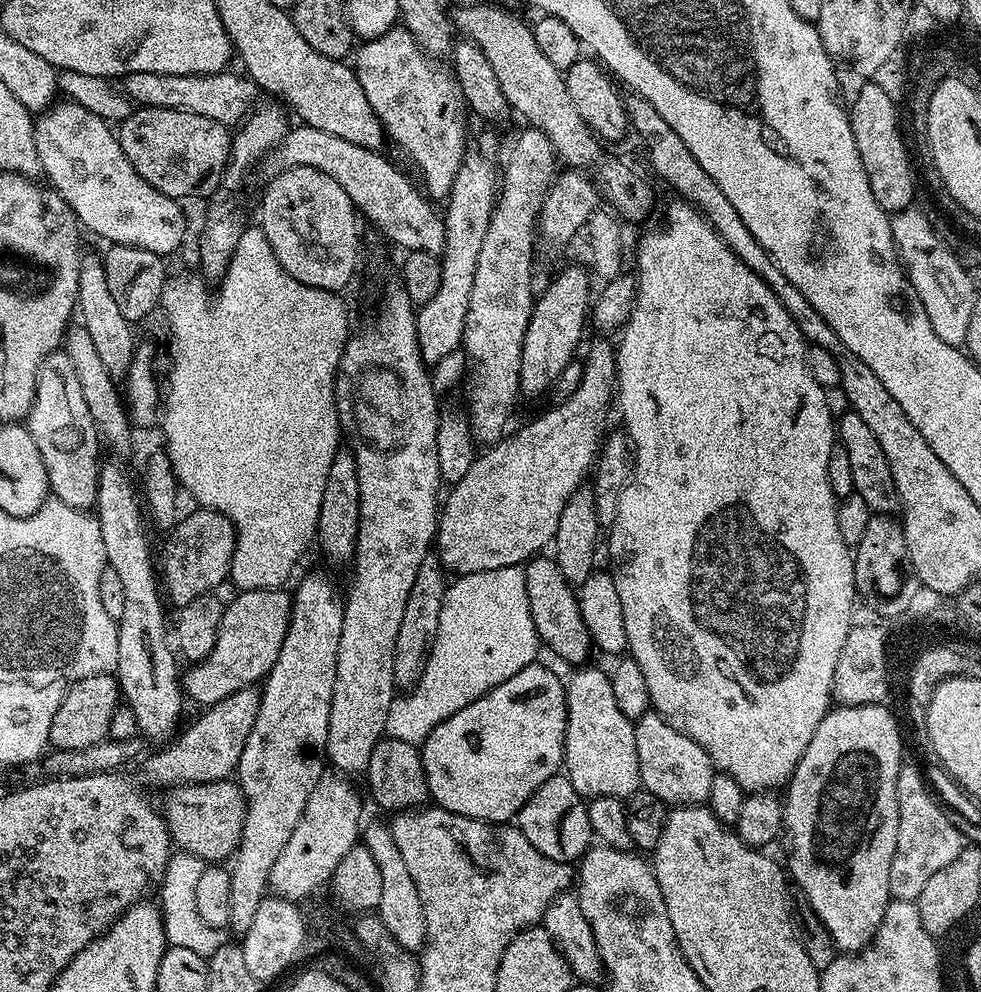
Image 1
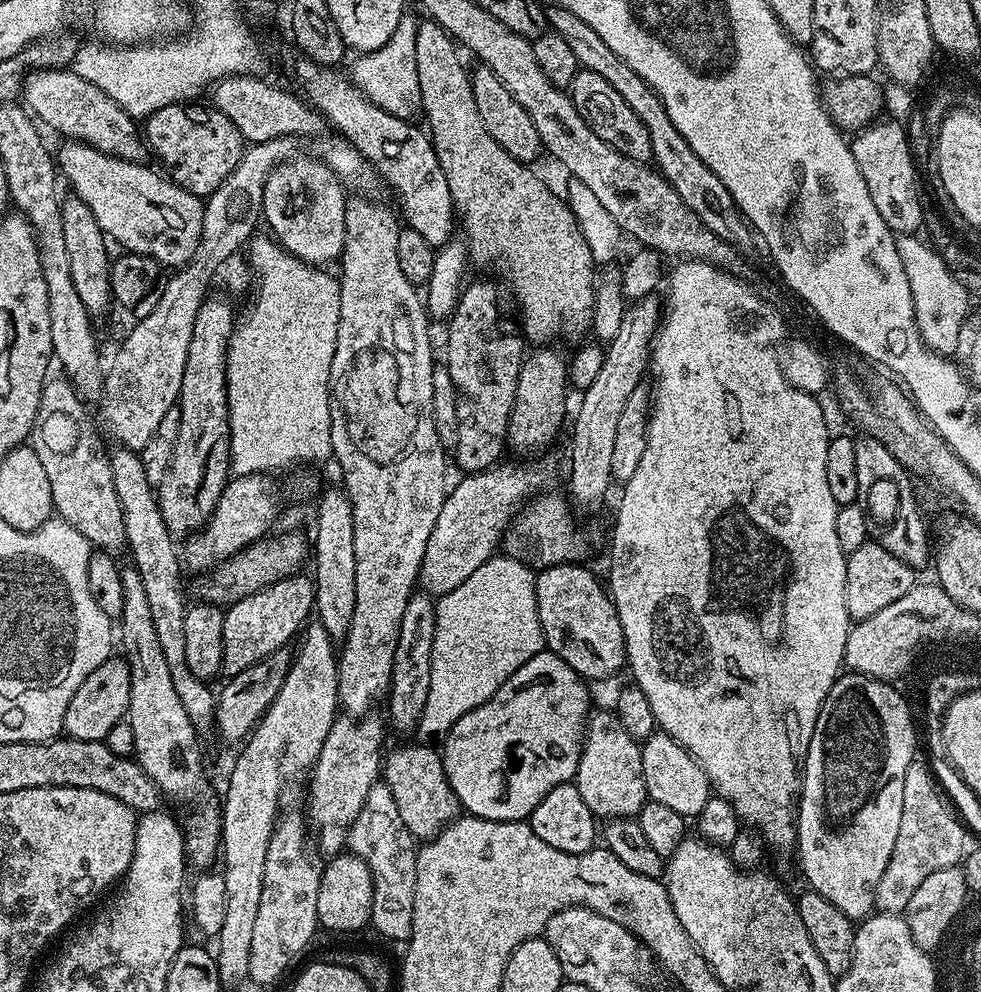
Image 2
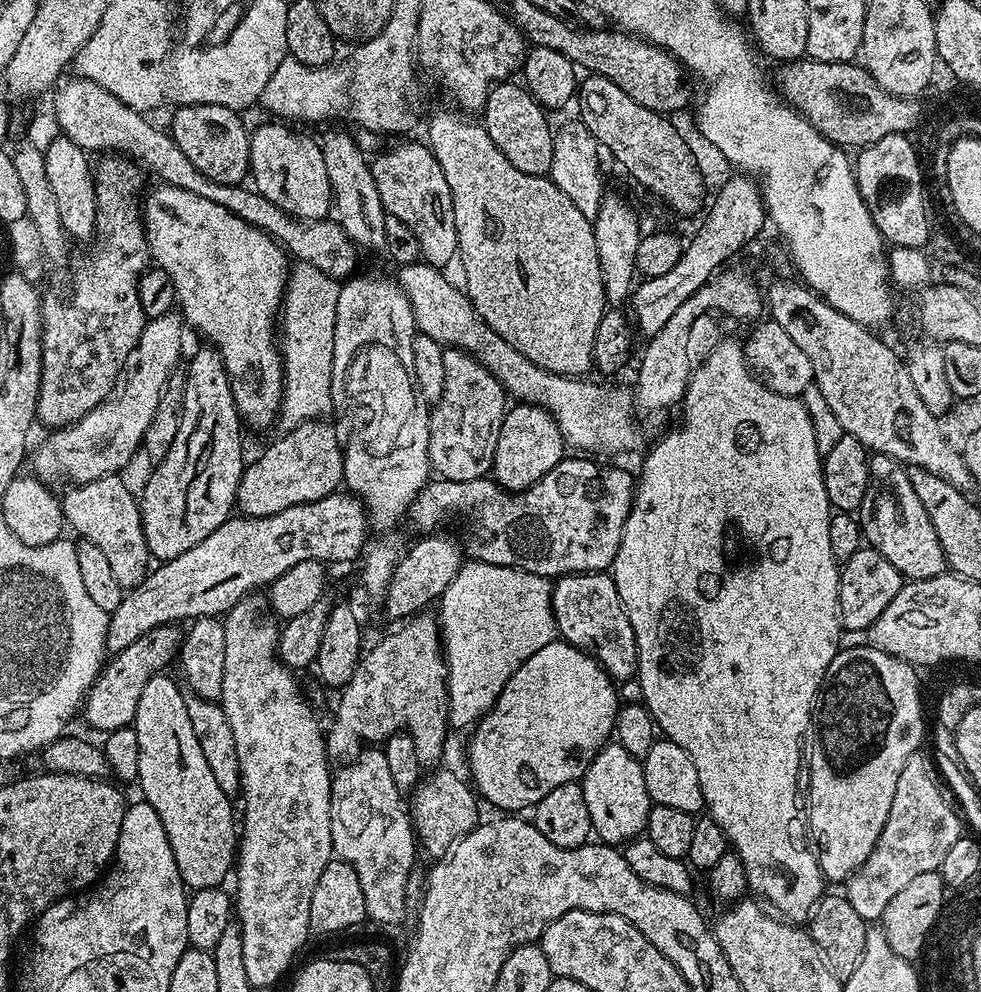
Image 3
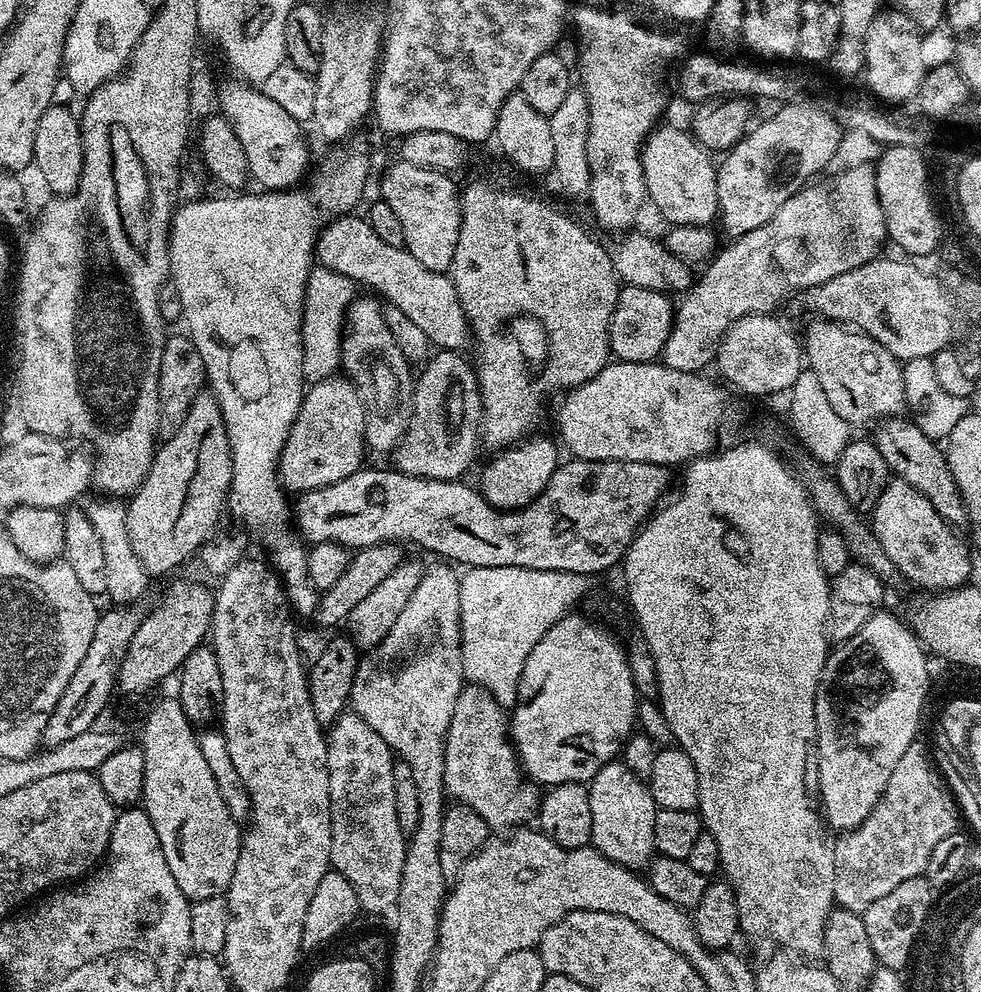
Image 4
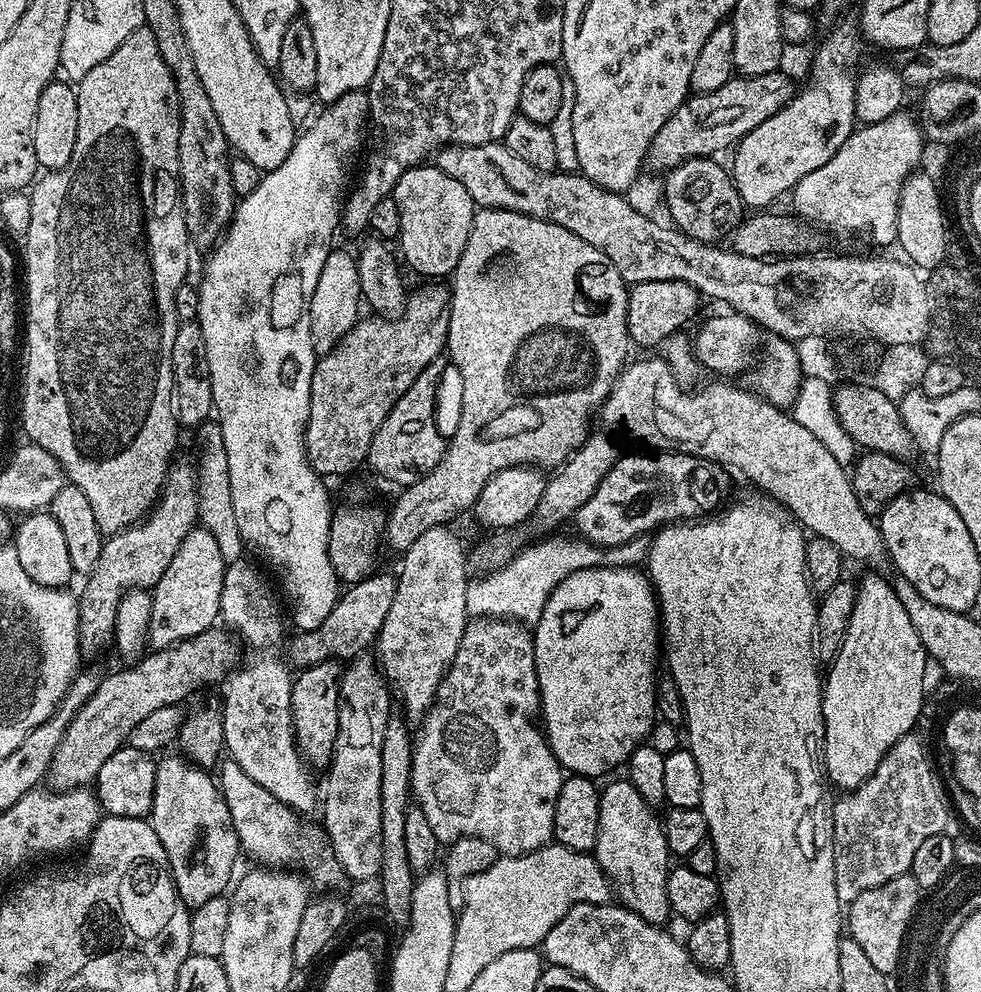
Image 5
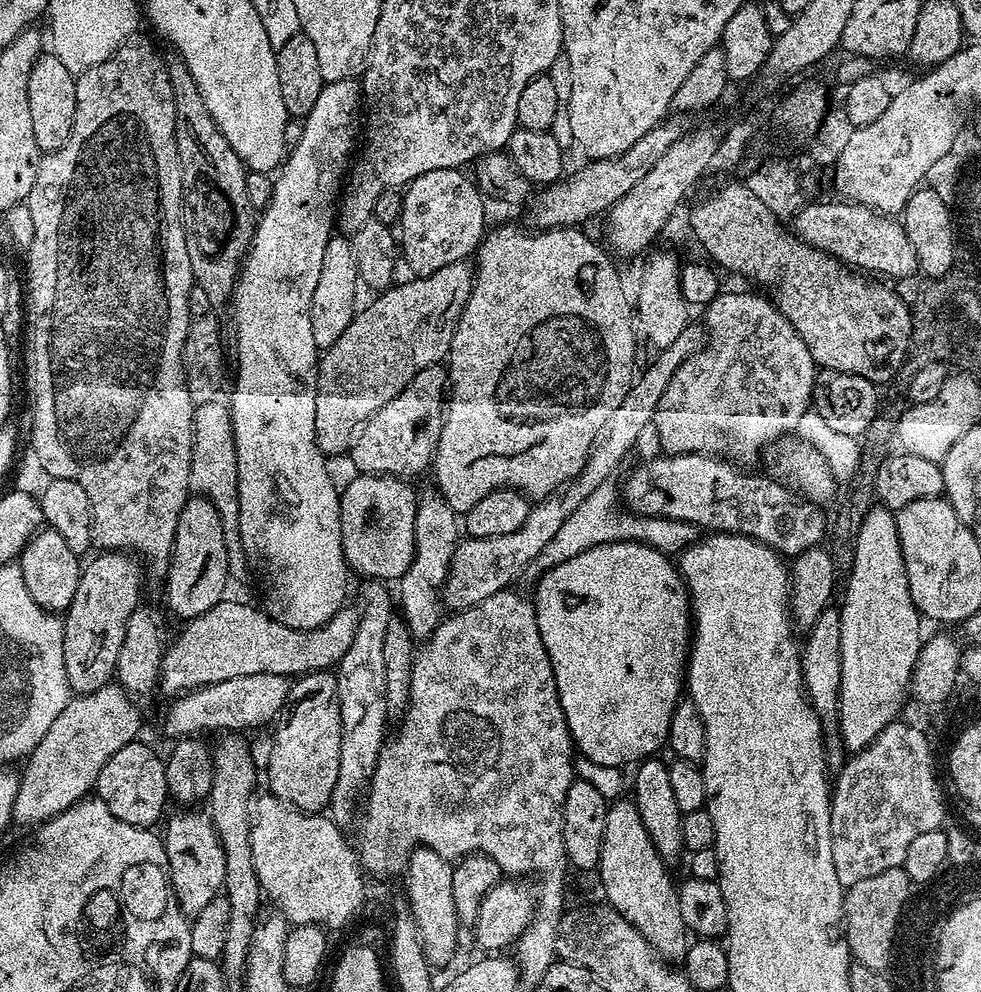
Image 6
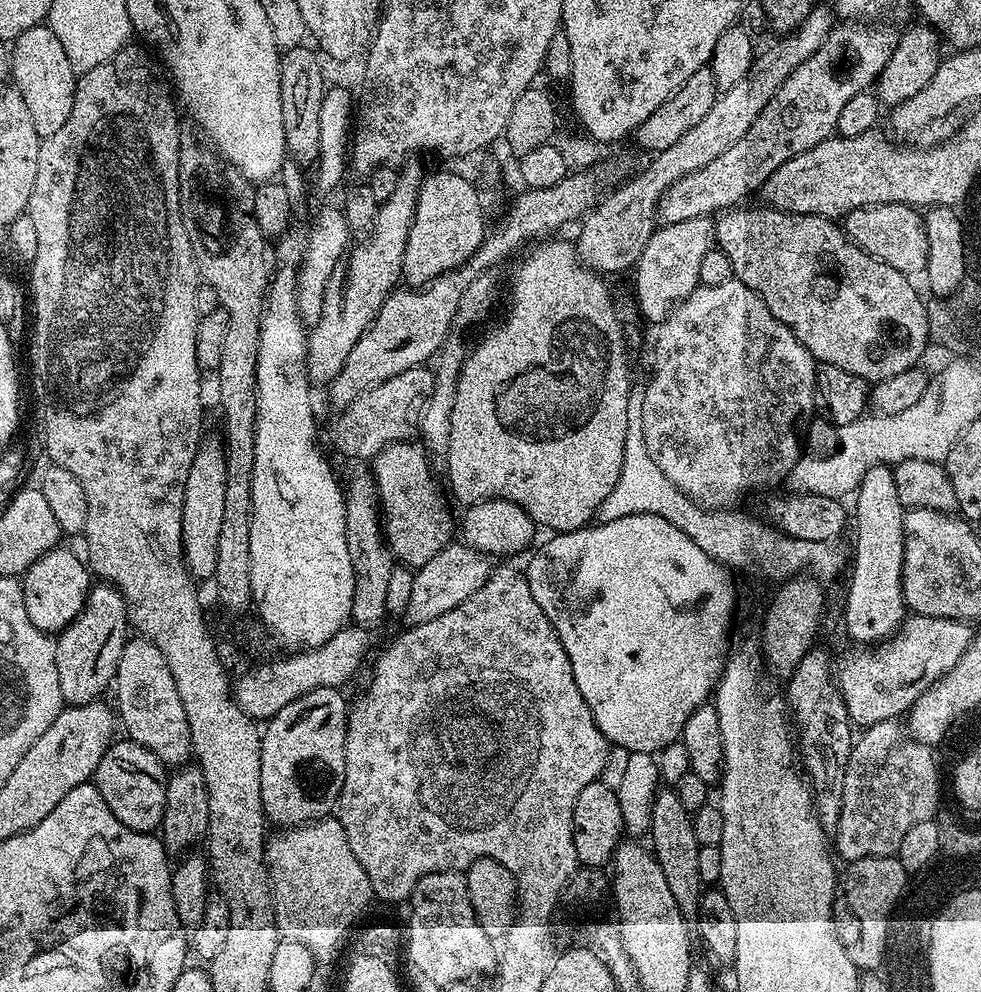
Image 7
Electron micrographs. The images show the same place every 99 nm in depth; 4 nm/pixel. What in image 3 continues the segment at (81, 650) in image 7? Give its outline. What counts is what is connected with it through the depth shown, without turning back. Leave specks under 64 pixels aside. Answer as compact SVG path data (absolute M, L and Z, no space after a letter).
M203 347L193 354L188 372L183 373L182 426L178 426L178 435L175 436L166 458L159 460L153 467L156 469L149 474L148 481L144 484L144 493L141 491L138 496L146 546L149 553L155 559L157 556L157 561L160 562L178 558L178 554L186 554L190 546L198 546L198 542L202 542L206 534L214 534L214 530L218 530L222 522L230 519L236 508L236 491L246 467L244 444L240 441L242 421L234 402L228 371L215 348Z

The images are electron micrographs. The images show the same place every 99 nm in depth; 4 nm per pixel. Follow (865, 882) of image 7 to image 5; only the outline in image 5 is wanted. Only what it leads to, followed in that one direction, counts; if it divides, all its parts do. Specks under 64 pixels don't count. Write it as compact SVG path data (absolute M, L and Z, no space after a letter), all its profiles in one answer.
M909 874L899 876L882 886L874 886L874 890L866 890L866 894L858 894L846 908L847 935L862 946L870 958L871 964L878 970L888 971L896 964L897 948L900 945L901 932L908 921L912 909L920 908L922 890L918 882Z

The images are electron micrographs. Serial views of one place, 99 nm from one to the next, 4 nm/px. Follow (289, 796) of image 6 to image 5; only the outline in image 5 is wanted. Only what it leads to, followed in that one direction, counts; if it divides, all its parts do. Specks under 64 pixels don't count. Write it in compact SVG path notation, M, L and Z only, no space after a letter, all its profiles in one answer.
M327 660L303 669L292 682L292 721L296 744L300 747L301 756L313 769L324 770L332 763L338 738L341 675L341 665L335 660Z

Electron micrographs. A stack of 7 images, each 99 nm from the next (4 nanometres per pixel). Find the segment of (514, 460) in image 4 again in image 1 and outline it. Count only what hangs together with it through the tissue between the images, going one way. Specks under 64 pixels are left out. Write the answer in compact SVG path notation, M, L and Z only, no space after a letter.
M572 264L564 268L548 284L544 293L535 297L532 317L522 342L522 362L520 363L520 390L526 397L540 396L549 391L552 381L566 370L566 366L577 355L580 331L590 316L590 292L588 296L587 267Z

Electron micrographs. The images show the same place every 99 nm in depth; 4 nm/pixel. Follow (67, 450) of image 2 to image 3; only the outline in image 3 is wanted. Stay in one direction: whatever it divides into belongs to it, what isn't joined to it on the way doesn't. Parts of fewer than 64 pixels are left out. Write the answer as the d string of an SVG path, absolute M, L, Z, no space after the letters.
M113 474L103 476L94 482L86 482L85 484L77 484L67 489L68 493L63 493L62 503L64 506L64 518L69 529L72 528L75 534L81 540L89 540L94 542L94 546L102 549L110 571L114 573L114 578L118 582L118 586L122 586L126 590L138 586L148 575L150 571L150 553L146 546L146 538L144 537L144 527L140 521L140 505L138 503L137 493L131 492L126 485L120 481L119 475Z

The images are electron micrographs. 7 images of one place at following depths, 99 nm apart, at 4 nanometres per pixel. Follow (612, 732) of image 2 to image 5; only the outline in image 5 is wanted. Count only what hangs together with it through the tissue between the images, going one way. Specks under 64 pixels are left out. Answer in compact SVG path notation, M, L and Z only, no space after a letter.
M627 778L609 779L600 793L598 838L594 855L608 875L615 899L638 918L657 926L667 925L672 907L666 894L666 878L670 871L670 853L666 834L657 809L634 790Z

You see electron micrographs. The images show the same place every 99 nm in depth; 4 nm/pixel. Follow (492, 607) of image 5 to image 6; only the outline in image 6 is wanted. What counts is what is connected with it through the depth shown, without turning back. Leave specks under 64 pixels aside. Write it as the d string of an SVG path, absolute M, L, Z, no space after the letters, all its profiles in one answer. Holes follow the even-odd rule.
M612 482L598 486L572 513L558 529L558 534L546 543L535 560L535 567L547 570L566 562L574 554L593 548L599 544L609 544L615 540L636 540L640 544L649 544L665 554L676 554L696 543L698 528L685 520L671 520L665 516L641 516L625 510L618 503L618 488ZM616 500L617 504L616 505ZM620 508L621 509L620 509Z

